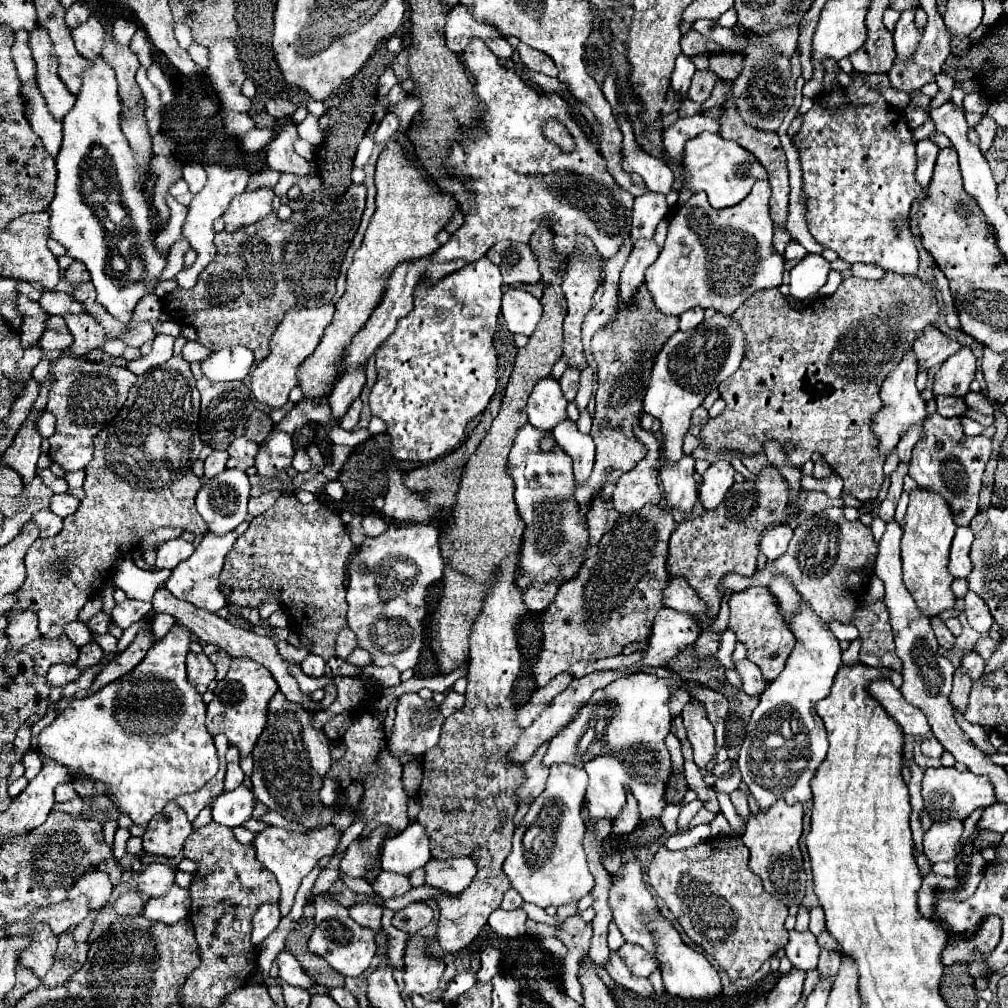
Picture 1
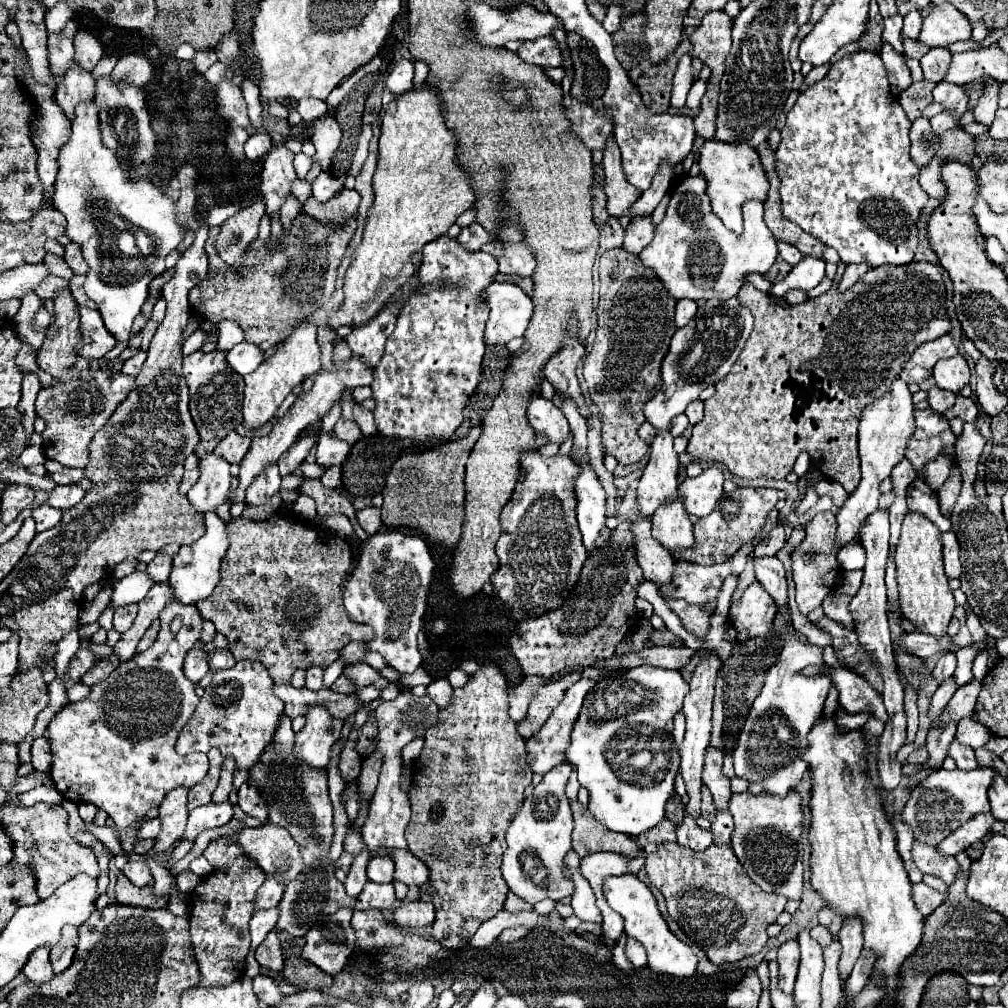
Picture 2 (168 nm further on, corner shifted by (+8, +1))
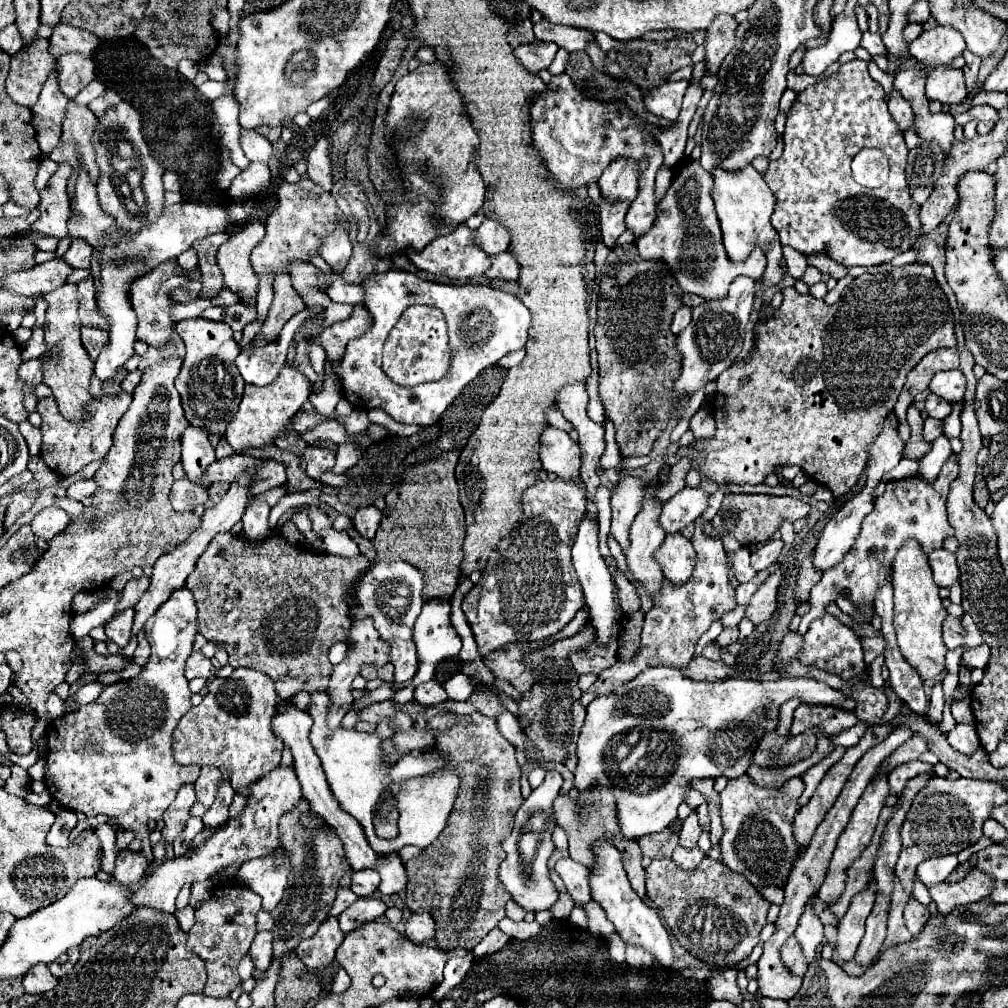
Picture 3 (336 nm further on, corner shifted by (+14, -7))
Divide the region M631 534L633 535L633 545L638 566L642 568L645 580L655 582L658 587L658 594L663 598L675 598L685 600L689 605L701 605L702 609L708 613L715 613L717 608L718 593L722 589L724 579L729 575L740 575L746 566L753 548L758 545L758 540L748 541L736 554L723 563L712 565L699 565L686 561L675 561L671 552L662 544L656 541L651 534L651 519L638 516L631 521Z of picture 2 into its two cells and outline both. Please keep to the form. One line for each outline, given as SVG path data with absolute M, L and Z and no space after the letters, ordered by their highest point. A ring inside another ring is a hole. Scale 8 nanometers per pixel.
M638 516L631 521L631 534L633 535L633 545L635 548L635 557L638 566L642 568L643 576L645 580L655 582L657 587L665 586L669 584L673 576L675 560L673 560L673 555L671 552L664 547L662 544L656 541L651 534L651 519L643 518Z
M758 540L748 541L741 549L736 551L736 554L723 563L715 563L712 565L699 565L686 561L675 561L673 576L669 584L658 587L658 594L663 598L675 598L685 600L689 605L701 605L702 609L708 613L715 613L717 608L718 593L722 589L724 579L729 575L740 575L746 566L753 548L758 545Z

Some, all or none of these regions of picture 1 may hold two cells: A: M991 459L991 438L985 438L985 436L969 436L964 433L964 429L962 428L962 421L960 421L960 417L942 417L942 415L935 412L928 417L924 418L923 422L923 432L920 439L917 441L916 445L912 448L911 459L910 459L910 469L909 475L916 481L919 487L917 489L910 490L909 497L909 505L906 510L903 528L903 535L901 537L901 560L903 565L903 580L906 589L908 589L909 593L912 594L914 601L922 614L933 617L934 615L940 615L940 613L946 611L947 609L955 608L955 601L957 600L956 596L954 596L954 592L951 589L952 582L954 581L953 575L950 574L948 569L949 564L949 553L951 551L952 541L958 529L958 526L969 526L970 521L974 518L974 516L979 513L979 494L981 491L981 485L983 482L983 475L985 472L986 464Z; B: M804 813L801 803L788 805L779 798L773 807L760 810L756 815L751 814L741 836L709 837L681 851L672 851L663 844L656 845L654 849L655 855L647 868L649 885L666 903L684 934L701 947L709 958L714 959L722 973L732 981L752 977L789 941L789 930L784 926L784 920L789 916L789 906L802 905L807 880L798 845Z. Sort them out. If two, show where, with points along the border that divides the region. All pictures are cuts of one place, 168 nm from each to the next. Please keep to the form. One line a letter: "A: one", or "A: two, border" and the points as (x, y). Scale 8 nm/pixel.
A: two, border (919, 486), (931, 488), (949, 505), (953, 521), (957, 526)
B: two, border (741, 836), (741, 841), (749, 852), (749, 868), (759, 877), (766, 891), (788, 906)

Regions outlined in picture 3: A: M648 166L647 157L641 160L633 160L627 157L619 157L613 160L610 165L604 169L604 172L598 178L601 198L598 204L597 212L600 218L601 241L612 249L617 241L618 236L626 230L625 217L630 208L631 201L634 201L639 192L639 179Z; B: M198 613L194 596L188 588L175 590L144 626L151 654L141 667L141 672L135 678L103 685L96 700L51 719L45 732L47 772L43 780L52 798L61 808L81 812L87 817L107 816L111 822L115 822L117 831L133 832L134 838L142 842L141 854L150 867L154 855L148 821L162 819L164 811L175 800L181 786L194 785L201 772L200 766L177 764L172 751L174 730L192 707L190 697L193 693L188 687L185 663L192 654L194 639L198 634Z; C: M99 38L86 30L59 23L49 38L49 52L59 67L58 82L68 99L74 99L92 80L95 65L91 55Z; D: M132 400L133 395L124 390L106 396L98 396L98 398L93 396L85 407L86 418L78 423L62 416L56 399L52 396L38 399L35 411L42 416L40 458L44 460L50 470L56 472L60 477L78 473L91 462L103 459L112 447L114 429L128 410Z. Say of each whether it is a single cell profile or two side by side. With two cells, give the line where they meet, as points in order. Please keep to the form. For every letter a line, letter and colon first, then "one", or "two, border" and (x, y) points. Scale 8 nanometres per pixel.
A: two, border (602, 196), (610, 200), (628, 199), (630, 201)
B: one
C: two, border (90, 56), (79, 52), (69, 52), (63, 53), (56, 60)
D: one

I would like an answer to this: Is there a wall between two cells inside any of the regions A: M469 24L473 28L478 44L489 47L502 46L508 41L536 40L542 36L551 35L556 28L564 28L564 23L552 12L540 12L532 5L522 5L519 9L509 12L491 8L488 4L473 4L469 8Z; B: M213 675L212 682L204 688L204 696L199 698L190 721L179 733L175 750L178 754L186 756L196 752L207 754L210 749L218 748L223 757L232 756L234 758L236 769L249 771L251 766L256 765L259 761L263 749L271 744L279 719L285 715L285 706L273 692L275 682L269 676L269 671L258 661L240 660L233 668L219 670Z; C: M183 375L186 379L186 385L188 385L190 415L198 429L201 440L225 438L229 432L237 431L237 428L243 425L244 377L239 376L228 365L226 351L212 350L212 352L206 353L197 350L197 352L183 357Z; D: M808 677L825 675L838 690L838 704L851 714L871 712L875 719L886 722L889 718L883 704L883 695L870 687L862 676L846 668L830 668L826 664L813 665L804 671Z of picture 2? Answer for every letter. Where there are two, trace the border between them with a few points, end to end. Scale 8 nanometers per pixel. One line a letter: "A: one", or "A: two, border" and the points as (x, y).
A: one
B: one
C: one
D: one

